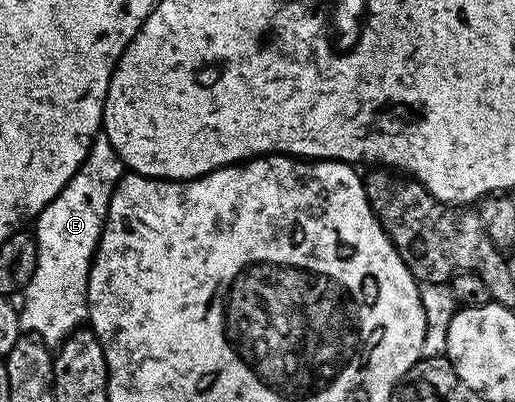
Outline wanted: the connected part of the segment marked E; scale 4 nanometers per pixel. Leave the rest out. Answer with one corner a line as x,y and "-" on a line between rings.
101,133
86,153
86,161
78,165
78,173
66,181
58,197
54,197
54,201
50,201
33,222
18,225
16,232
31,240
35,251
30,284
32,325
28,329
41,336
50,347
59,344
88,318
89,269
92,268
110,197
125,174
124,162
118,157
114,145
110,145
108,138

